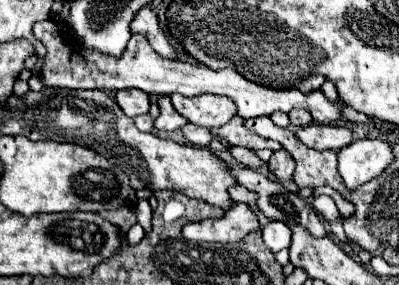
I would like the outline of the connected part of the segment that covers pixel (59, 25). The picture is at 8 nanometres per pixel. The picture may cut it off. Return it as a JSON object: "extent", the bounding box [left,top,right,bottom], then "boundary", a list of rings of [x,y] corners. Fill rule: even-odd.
{"extent":[32,20,346,124],"boundary":[[[44,20],[36,22],[32,28],[32,34],[46,46],[48,54],[44,58],[44,86],[56,86],[56,88],[70,88],[70,90],[82,90],[82,88],[100,88],[100,90],[124,90],[124,88],[138,88],[152,94],[182,94],[182,96],[198,96],[204,92],[210,94],[222,94],[234,100],[238,106],[238,114],[242,118],[258,118],[258,116],[272,116],[274,112],[290,112],[294,108],[306,108],[320,124],[330,122],[344,122],[340,108],[346,106],[342,100],[330,102],[322,92],[312,92],[310,96],[302,94],[300,90],[270,90],[266,86],[258,86],[232,68],[226,70],[210,70],[202,64],[188,64],[180,60],[168,60],[158,56],[142,36],[132,36],[126,44],[120,58],[112,58],[108,54],[102,54],[92,48],[84,48],[76,42],[76,38],[70,34],[70,28],[60,20]]]}

